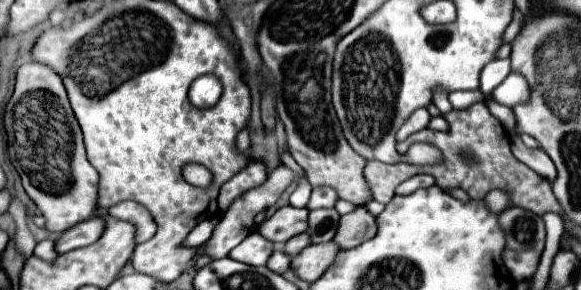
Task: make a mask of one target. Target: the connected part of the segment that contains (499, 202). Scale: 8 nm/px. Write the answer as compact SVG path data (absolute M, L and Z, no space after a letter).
M492 191L492 193L488 193L488 195L484 197L484 201L486 201L486 207L488 207L490 211L494 211L494 213L500 213L500 211L504 211L504 209L510 205L508 195L502 193L502 191Z

